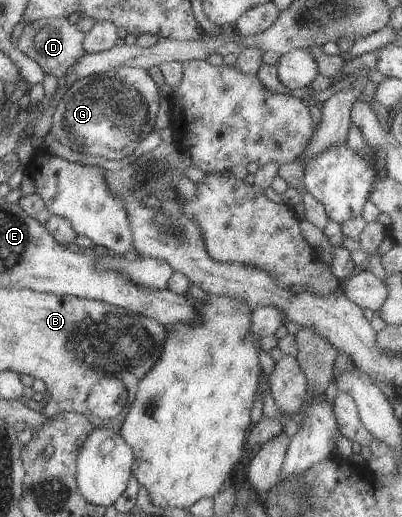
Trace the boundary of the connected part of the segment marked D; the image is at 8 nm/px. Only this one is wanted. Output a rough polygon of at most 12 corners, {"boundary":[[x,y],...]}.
{"boundary":[[67,18],[25,24],[17,46],[59,79],[84,56]]}

